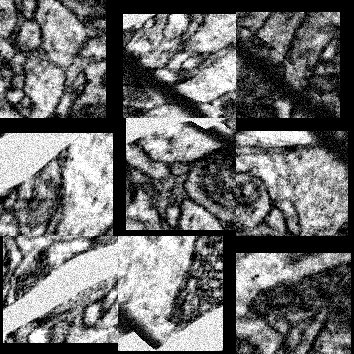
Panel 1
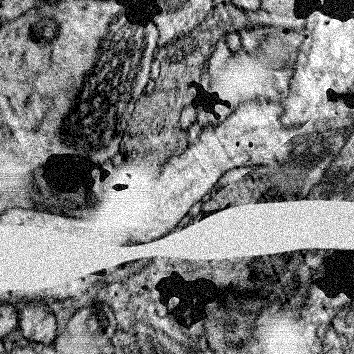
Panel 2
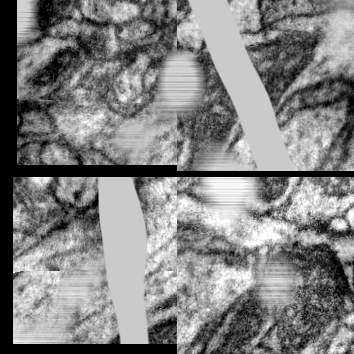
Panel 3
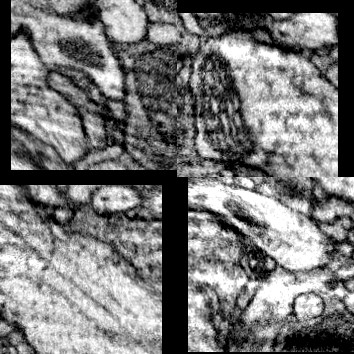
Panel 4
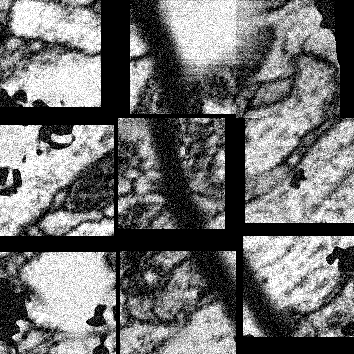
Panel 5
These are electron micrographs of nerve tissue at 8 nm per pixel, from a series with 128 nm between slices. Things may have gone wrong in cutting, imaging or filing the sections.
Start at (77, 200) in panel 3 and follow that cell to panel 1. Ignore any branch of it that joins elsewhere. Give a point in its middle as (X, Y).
(102, 187)

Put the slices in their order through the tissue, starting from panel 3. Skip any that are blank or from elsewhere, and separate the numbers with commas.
3, 5, 4, 2, 1

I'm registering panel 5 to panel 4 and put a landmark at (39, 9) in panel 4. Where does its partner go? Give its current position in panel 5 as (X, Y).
(281, 10)

